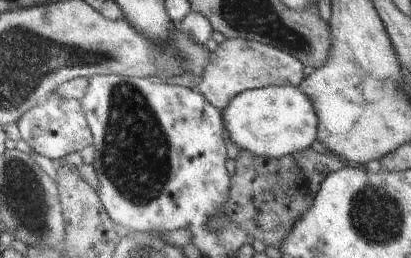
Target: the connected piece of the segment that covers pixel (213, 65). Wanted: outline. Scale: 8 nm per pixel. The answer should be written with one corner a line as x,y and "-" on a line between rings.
225,39
215,50
210,52
200,81
196,86
209,104
223,111
234,96
247,89
258,89
271,85
291,85
299,87
307,75
307,68
288,52
257,41
245,39

